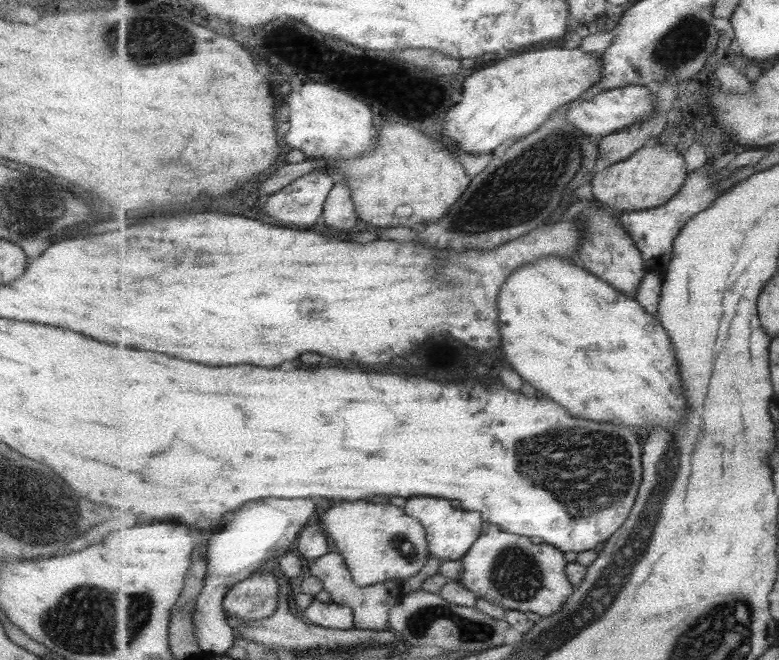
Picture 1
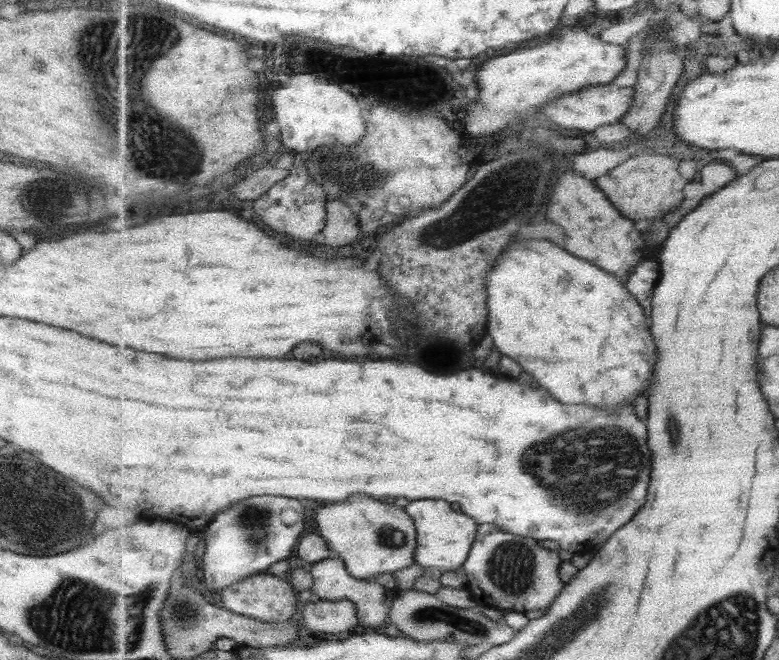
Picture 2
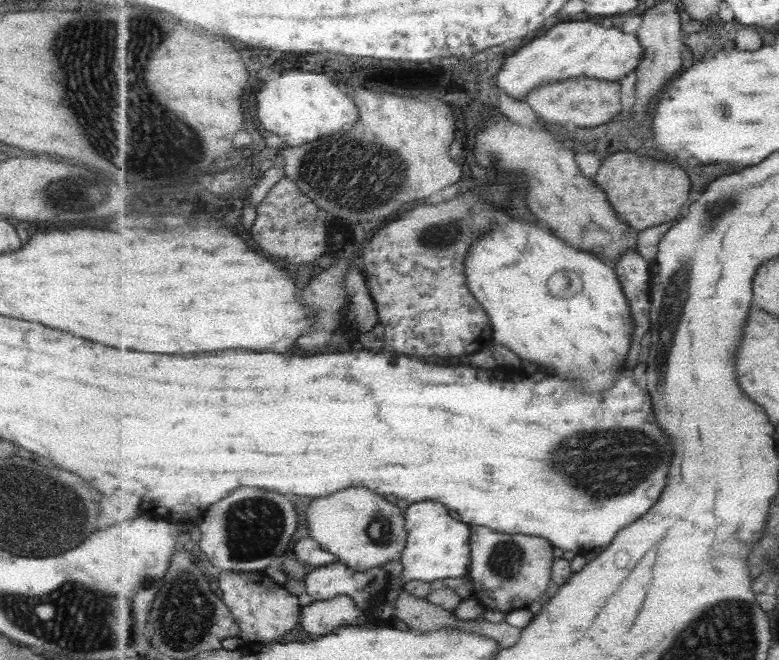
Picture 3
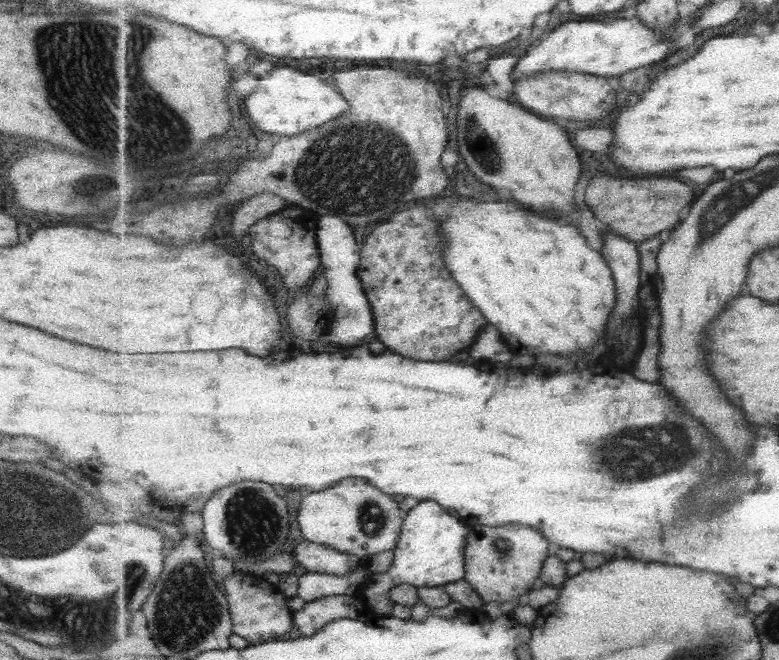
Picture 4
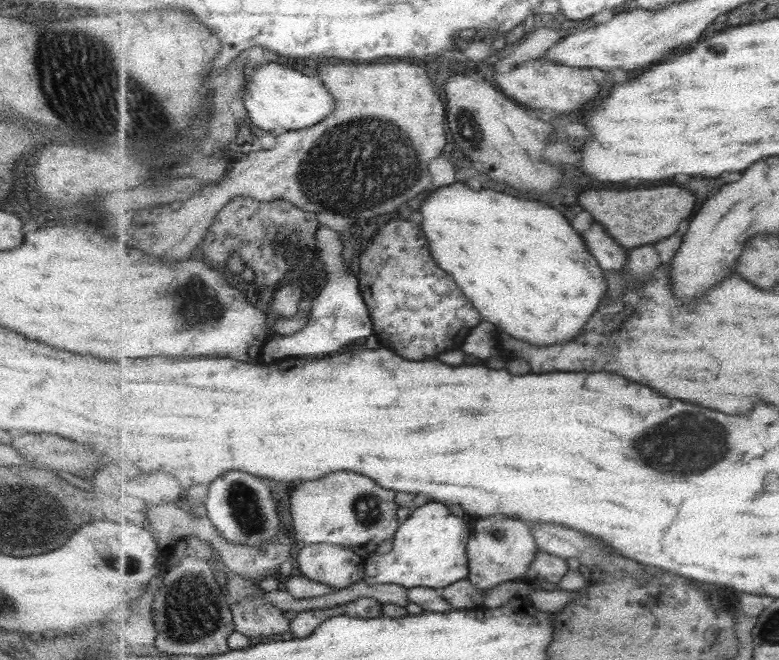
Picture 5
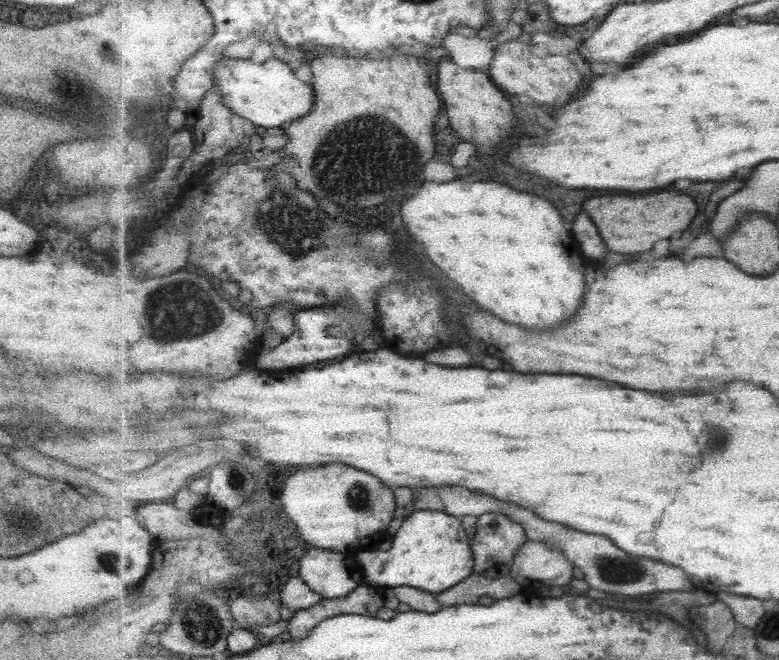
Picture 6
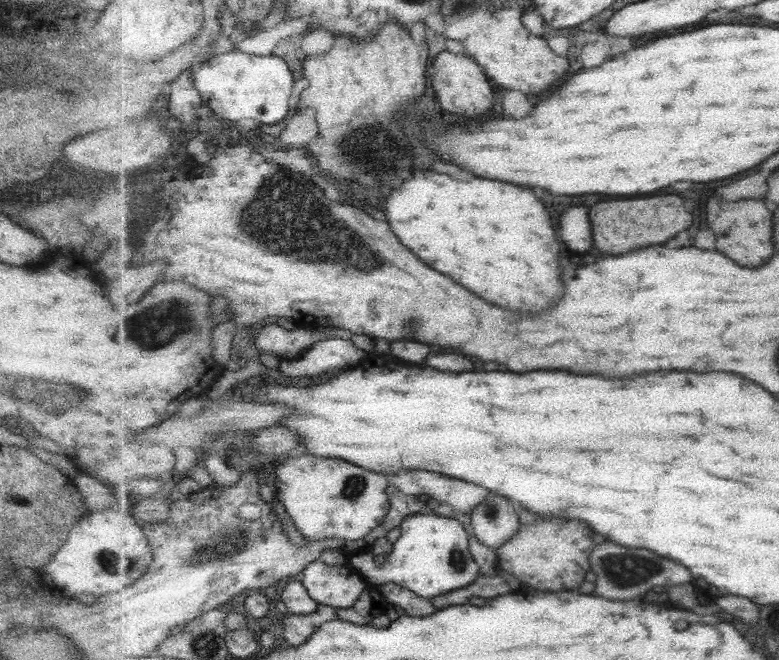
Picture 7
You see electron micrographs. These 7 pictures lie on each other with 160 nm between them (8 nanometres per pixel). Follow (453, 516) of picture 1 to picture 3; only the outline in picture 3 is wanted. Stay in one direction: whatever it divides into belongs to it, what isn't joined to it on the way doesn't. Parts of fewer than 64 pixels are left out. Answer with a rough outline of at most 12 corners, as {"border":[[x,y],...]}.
{"border":[[439,502],[406,508],[401,579],[372,619],[394,619],[409,580],[469,574],[471,525]]}

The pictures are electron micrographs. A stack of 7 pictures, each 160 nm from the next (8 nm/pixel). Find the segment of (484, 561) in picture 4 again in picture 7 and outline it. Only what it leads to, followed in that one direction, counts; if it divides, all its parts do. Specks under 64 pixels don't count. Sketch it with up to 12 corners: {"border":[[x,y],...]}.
{"border":[[494,493],[471,512],[478,539],[497,551],[523,526]]}

